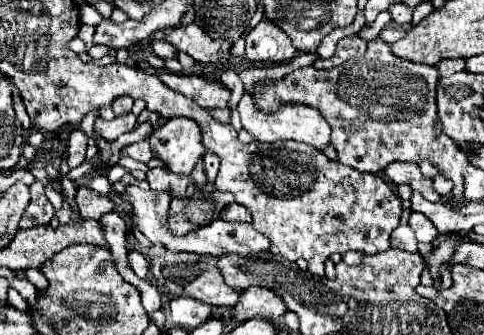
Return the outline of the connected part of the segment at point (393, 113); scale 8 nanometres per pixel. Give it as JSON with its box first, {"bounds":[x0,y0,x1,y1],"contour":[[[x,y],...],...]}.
{"bounds":[254,35,468,195],"contour":[[[378,35],[368,41],[362,57],[354,57],[340,67],[302,67],[280,83],[256,85],[254,103],[262,111],[272,111],[272,103],[290,101],[316,107],[332,127],[330,143],[340,163],[366,173],[382,173],[394,161],[418,163],[430,159],[430,163],[440,167],[440,173],[454,181],[452,193],[462,195],[462,171],[468,167],[466,153],[438,127],[438,79],[436,67],[396,57]]]}

